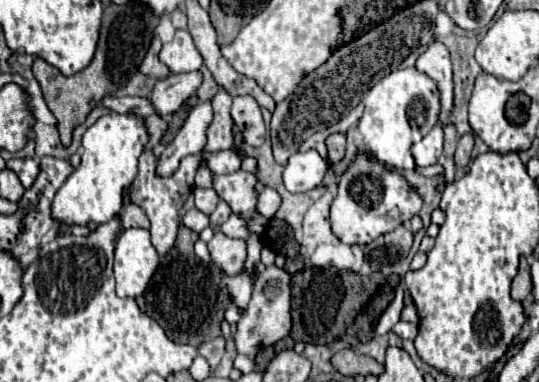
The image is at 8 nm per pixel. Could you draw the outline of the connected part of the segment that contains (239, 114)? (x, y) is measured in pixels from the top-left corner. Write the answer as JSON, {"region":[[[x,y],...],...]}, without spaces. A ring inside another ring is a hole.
{"region":[[[238,96],[238,98],[234,98],[232,120],[240,128],[240,132],[244,136],[244,142],[248,146],[256,148],[256,146],[264,144],[266,128],[264,128],[260,106],[256,104],[256,100],[252,96]]]}

